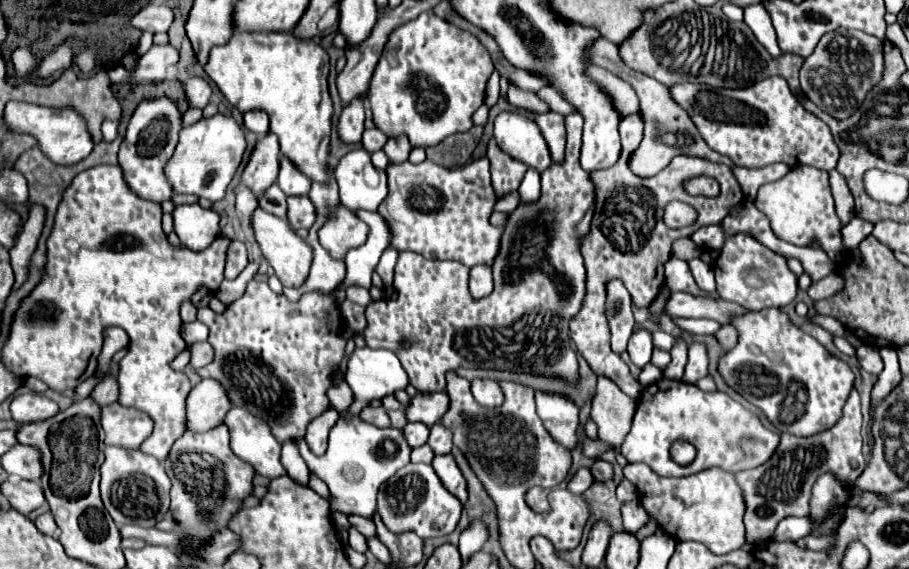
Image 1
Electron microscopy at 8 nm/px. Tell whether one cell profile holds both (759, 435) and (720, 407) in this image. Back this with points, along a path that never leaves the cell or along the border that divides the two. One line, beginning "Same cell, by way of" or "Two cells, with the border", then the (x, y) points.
Same cell, by way of (746, 431)

